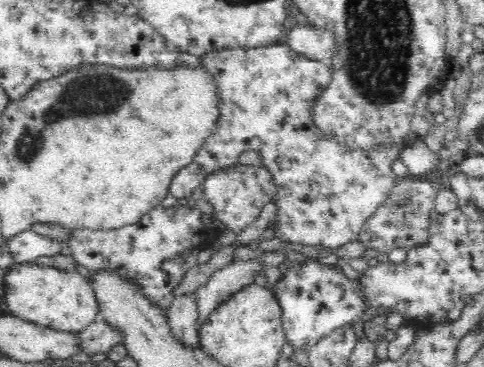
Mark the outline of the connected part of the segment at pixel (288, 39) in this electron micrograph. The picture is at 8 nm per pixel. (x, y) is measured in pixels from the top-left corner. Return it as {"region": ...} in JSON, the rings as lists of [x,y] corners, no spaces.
{"region":[[[296,24],[283,40],[289,48],[309,60],[324,61],[331,66],[334,53],[334,36],[310,25]]]}

